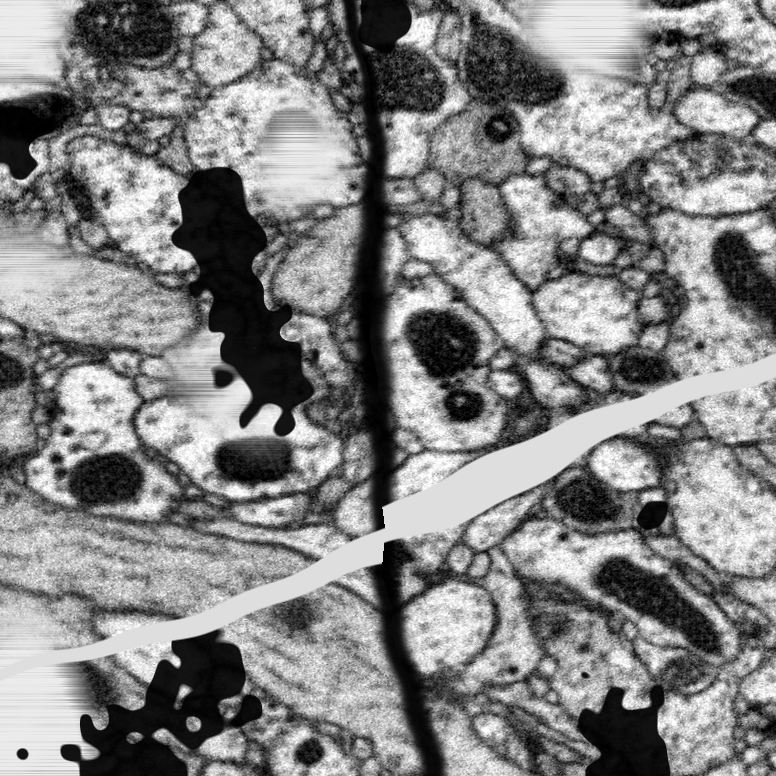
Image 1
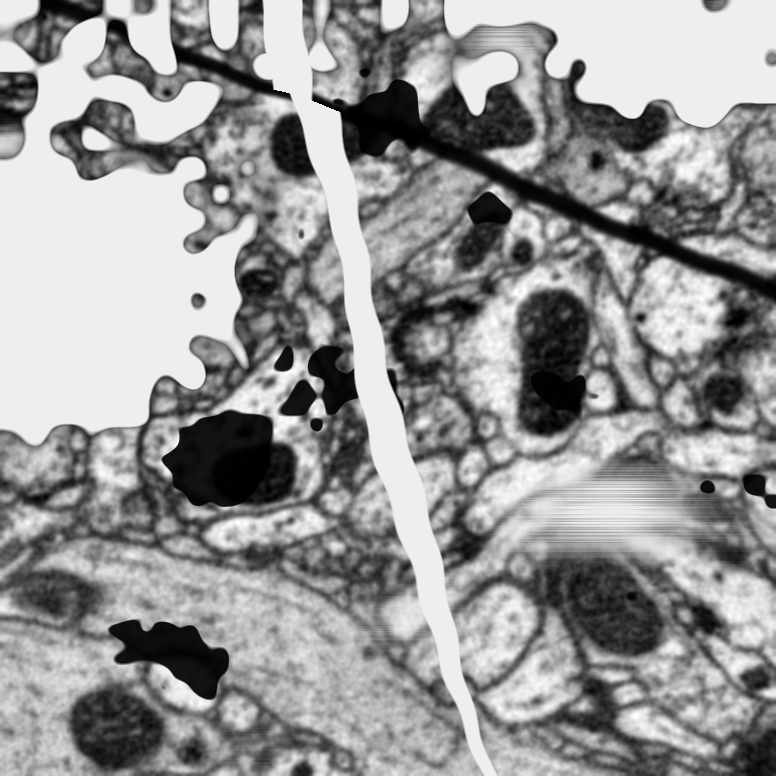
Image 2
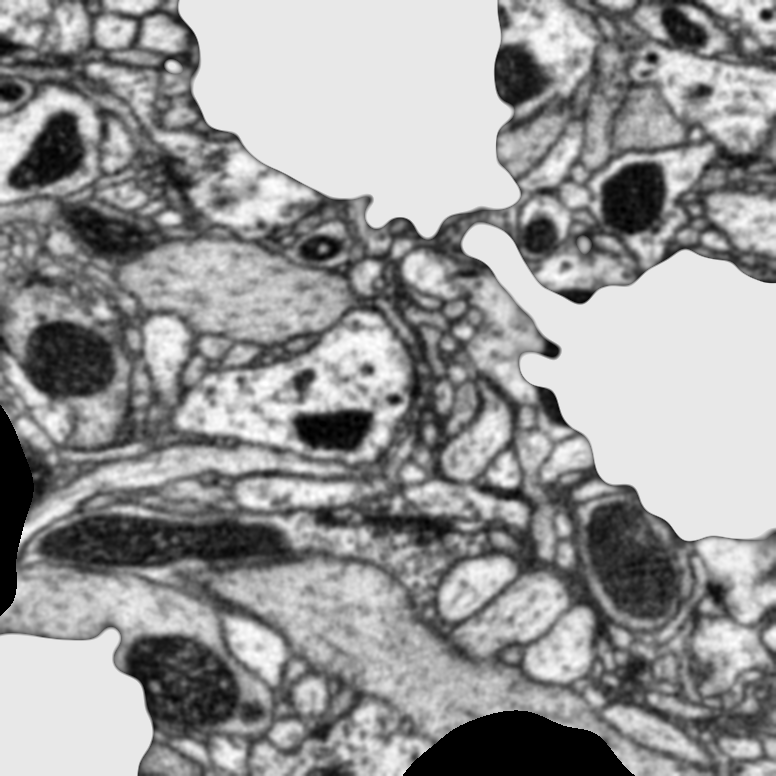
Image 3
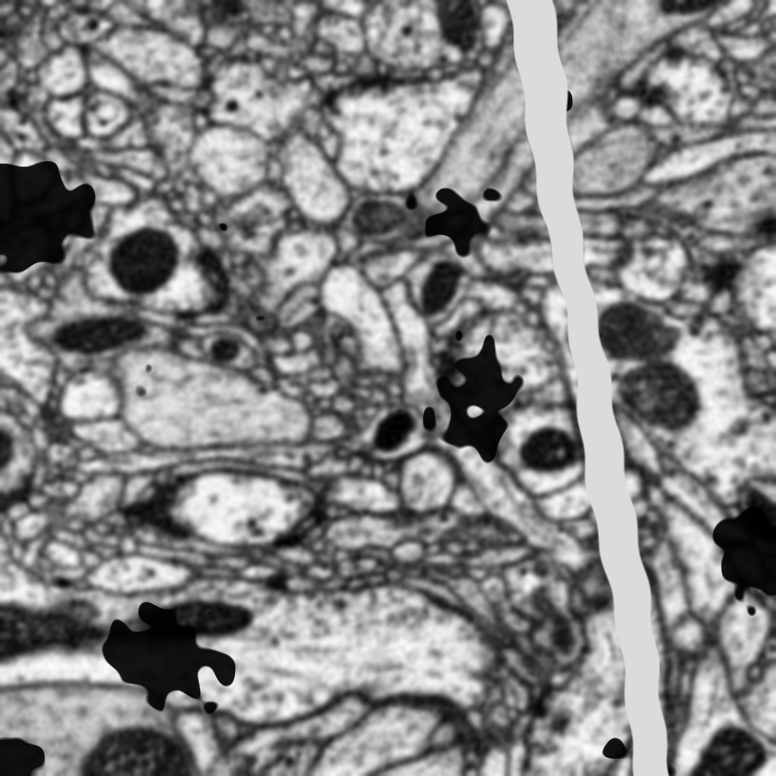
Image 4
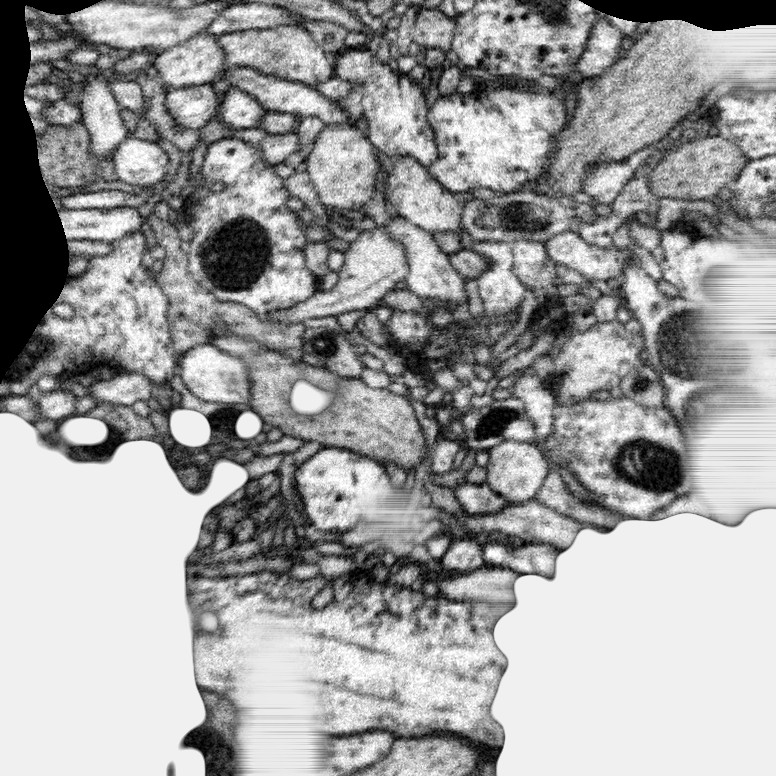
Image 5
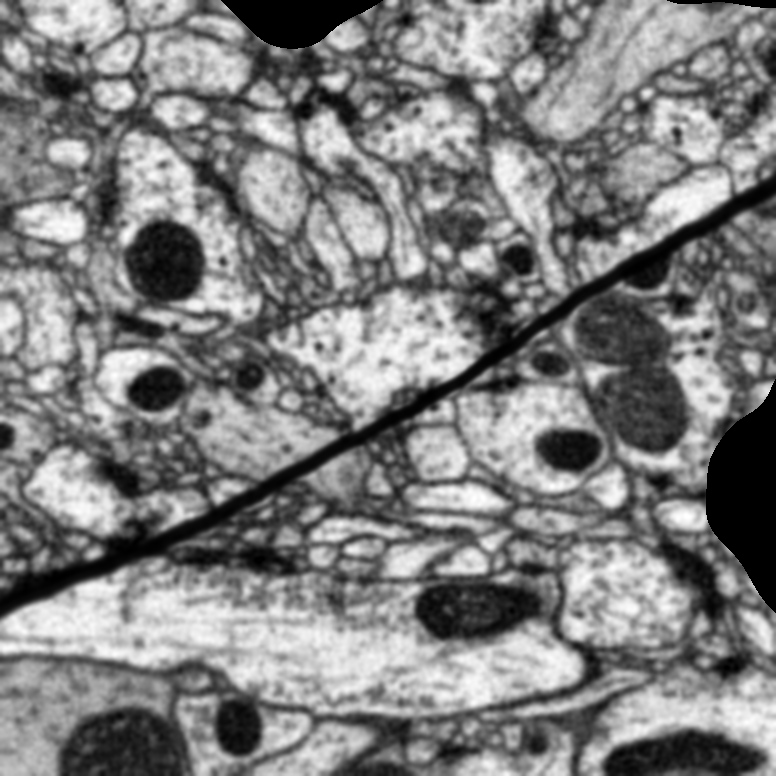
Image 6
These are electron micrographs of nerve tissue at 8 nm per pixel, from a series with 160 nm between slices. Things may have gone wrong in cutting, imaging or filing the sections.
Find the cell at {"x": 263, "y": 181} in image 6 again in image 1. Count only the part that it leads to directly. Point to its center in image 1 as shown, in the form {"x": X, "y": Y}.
{"x": 227, "y": 49}

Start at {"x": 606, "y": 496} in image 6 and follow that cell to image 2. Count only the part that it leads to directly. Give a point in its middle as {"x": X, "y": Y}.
{"x": 600, "y": 438}

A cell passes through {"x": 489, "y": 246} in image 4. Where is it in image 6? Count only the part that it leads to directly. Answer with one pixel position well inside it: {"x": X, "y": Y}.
{"x": 480, "y": 261}

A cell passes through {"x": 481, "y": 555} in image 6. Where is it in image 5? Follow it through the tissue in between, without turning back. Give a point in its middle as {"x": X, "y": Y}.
{"x": 488, "y": 583}

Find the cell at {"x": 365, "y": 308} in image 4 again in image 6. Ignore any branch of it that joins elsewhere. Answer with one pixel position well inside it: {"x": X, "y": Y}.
{"x": 324, "y": 236}

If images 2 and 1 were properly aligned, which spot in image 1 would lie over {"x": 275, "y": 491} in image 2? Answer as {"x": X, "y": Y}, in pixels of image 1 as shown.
{"x": 282, "y": 475}

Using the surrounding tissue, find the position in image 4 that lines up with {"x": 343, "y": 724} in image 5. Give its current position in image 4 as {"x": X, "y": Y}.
{"x": 289, "y": 713}

